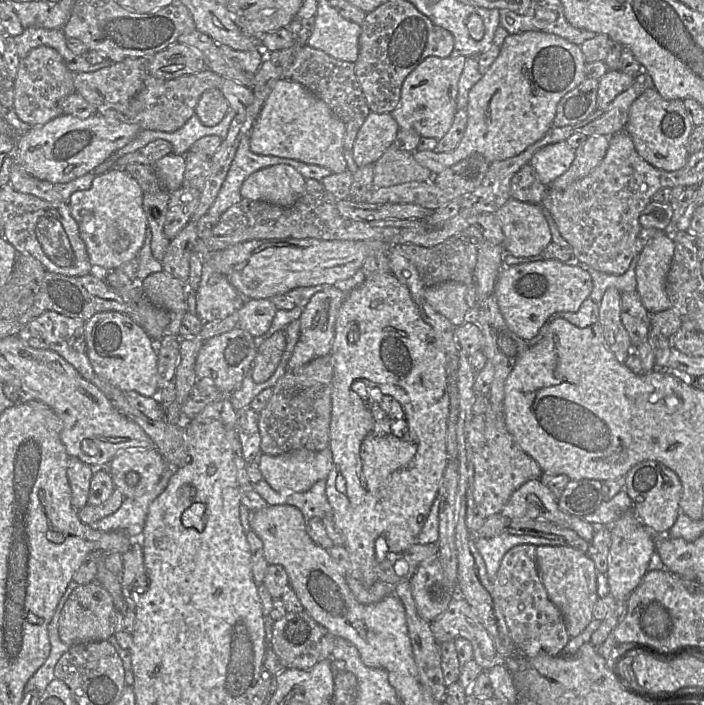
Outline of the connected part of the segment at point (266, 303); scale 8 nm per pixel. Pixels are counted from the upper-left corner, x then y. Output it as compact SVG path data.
M248 299L238 311L238 326L253 338L268 331L276 314L276 307L270 299Z

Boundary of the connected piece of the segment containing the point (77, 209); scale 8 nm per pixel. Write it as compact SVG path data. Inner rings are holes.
M111 169L96 175L88 190L74 192L68 201L92 266L114 270L135 258L148 227L139 183L125 170Z

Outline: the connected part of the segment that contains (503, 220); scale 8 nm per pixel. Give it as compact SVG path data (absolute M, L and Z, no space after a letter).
M510 198L496 213L504 236L503 247L516 257L541 255L552 242L542 207Z

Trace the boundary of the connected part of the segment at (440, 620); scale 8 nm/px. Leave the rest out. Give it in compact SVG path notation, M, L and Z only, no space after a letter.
M456 595L447 609L431 623L431 631L440 644L458 637L467 639L473 647L473 659L483 670L489 671L502 663L488 631L460 595Z

